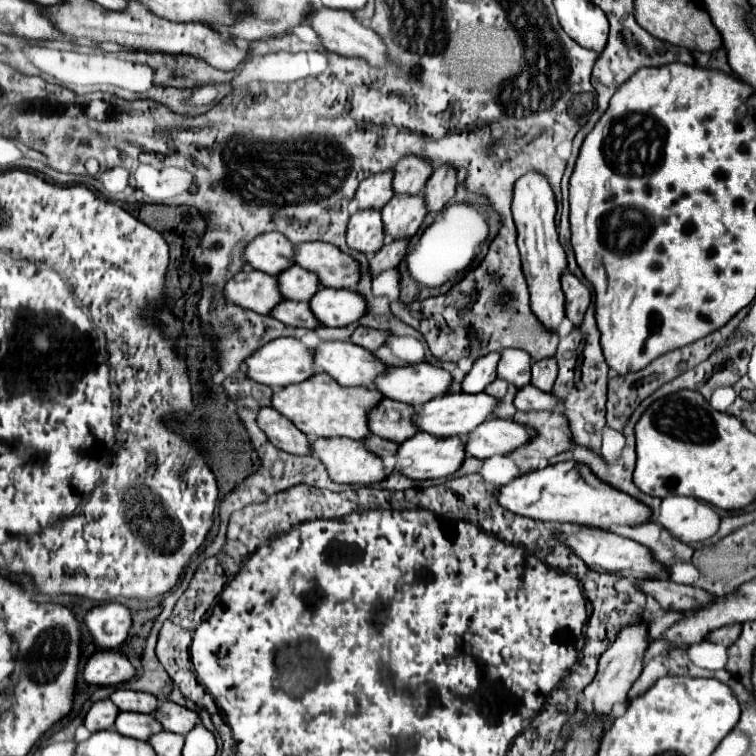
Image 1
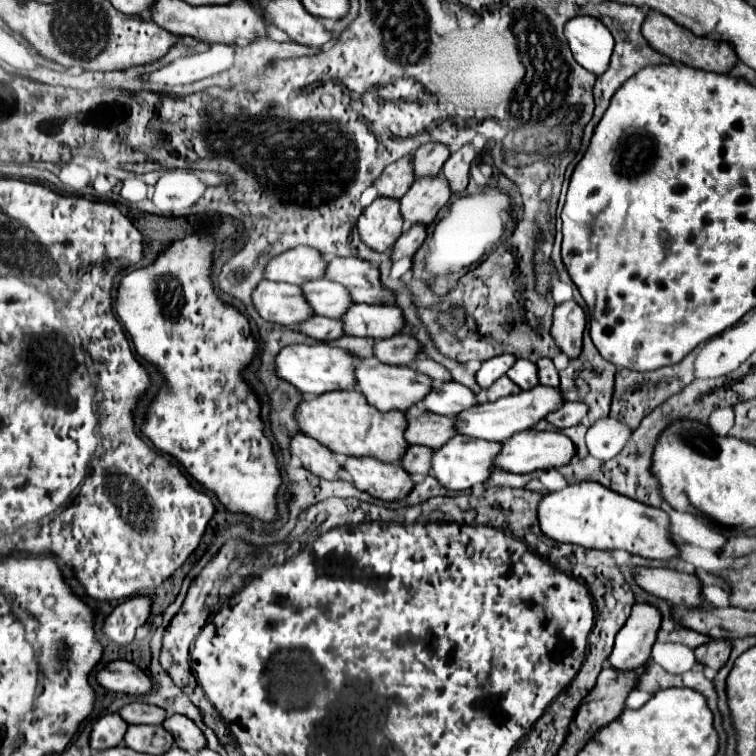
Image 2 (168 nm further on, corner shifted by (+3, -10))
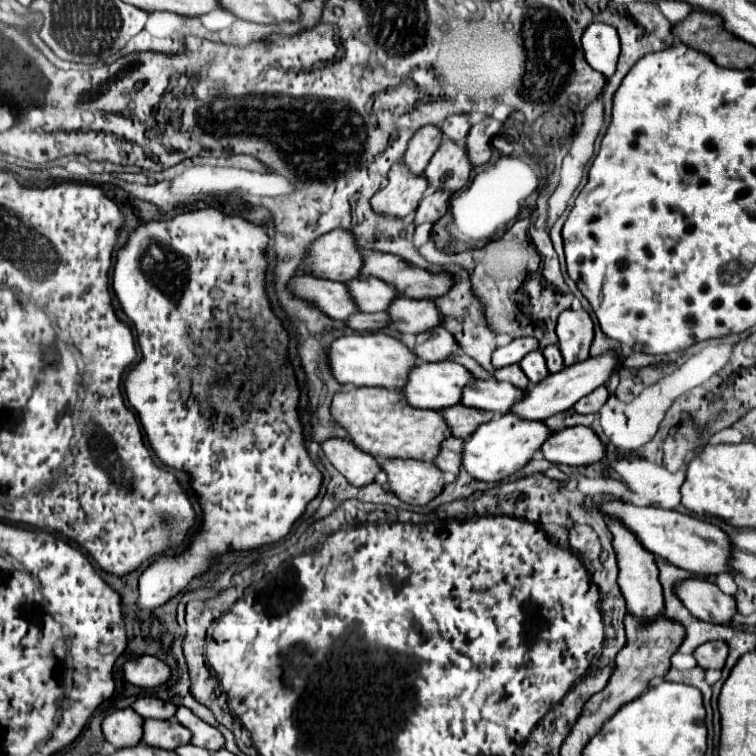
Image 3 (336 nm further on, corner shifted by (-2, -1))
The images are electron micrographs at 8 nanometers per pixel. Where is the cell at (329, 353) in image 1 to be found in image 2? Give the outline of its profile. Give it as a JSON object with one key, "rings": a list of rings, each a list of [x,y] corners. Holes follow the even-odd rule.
{"rings":[[[358,361],[354,367],[354,377],[356,377],[356,389],[366,397],[366,401],[372,407],[380,411],[390,411],[390,409],[406,411],[432,389],[432,379],[410,367],[394,367],[394,365],[384,365],[384,363],[370,367],[364,361]]]}

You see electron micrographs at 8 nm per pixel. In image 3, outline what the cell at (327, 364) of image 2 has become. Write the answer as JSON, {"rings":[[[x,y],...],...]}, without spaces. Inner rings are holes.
{"rings":[[[381,332],[343,336],[335,340],[329,348],[331,372],[337,378],[337,382],[345,386],[379,386],[379,388],[401,390],[409,376],[409,370],[417,362],[419,358],[413,354],[413,350],[409,350],[407,344]]]}

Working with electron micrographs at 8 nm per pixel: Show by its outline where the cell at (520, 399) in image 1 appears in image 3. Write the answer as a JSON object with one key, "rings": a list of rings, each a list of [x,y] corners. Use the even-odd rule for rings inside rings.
{"rings":[[[605,386],[593,390],[591,394],[583,396],[577,404],[575,404],[575,412],[579,414],[595,414],[597,410],[601,410],[601,406],[607,402],[609,398],[609,390]]]}

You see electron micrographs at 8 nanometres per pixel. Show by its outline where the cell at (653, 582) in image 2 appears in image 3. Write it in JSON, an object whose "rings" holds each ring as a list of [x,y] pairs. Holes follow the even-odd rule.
{"rings":[[[689,578],[679,582],[677,596],[691,610],[691,614],[703,622],[727,624],[737,614],[735,598],[723,594],[717,584],[707,580]]]}

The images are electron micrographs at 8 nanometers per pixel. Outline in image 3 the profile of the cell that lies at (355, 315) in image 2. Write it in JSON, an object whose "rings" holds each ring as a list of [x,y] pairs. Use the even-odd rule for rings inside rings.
{"rings":[[[397,298],[389,308],[391,322],[403,334],[421,334],[425,330],[433,330],[441,324],[441,310],[433,300],[413,300],[413,298]]]}

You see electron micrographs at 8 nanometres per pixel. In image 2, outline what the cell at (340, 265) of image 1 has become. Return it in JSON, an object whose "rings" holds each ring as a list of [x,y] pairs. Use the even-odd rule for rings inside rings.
{"rings":[[[334,257],[328,261],[324,277],[344,285],[356,303],[384,303],[390,295],[390,291],[380,285],[378,269],[374,269],[368,261],[360,261],[356,257]]]}

